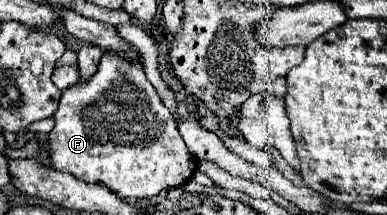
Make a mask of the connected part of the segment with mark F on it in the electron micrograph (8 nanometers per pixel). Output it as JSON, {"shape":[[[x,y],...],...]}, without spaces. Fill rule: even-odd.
{"shape":[[[105,51],[99,69],[89,79],[81,79],[63,91],[57,111],[53,113],[55,127],[51,139],[51,167],[71,173],[87,183],[99,183],[113,193],[131,199],[151,199],[157,193],[187,183],[197,171],[197,163],[187,153],[185,141],[177,129],[177,121],[161,103],[157,91],[143,73],[143,63],[127,59],[115,51]]]}

